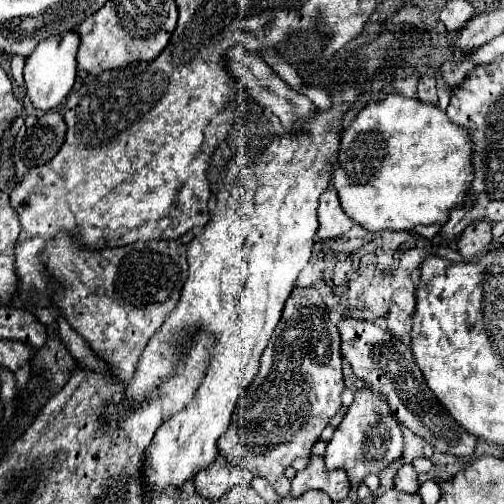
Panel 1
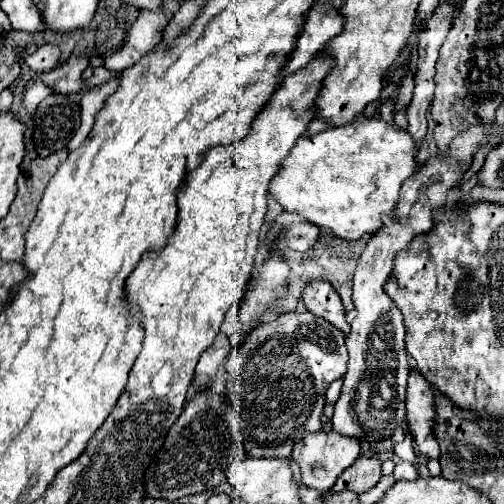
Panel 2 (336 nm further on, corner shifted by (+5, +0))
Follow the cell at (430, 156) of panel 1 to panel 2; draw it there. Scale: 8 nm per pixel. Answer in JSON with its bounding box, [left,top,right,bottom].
[268,120,416,242]

